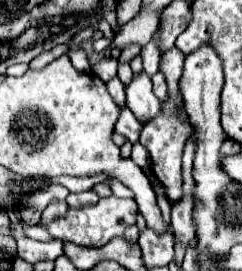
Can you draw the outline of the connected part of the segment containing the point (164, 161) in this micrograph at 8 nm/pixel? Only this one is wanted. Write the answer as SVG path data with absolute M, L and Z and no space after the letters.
M172 48L172 50L168 50L162 54L160 71L166 75L169 94L168 100L163 101L166 103L162 103L162 110L164 111L161 112L161 115L143 126L139 139L142 146L150 154L152 172L166 186L166 194L168 194L170 202L176 202L182 196L182 174L180 174L180 168L182 168L182 150L184 150L184 142L190 136L190 126L176 116L176 106L182 102L182 96L178 92L178 80L180 80L180 74L182 74L184 58L186 56L178 48Z

